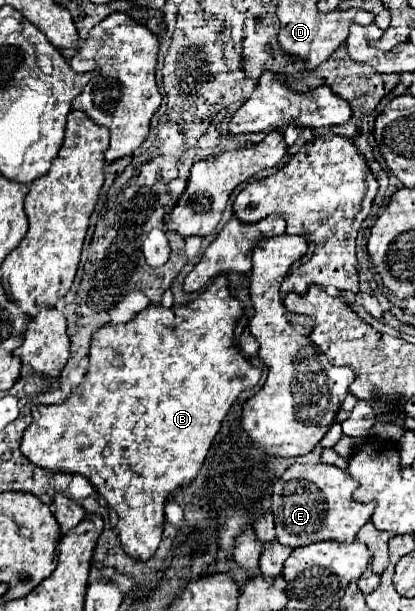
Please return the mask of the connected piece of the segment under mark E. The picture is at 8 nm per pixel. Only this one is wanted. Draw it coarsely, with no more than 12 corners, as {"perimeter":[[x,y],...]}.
{"perimeter":[[294,464],[274,484],[286,546],[354,542],[374,504],[342,468]]}

